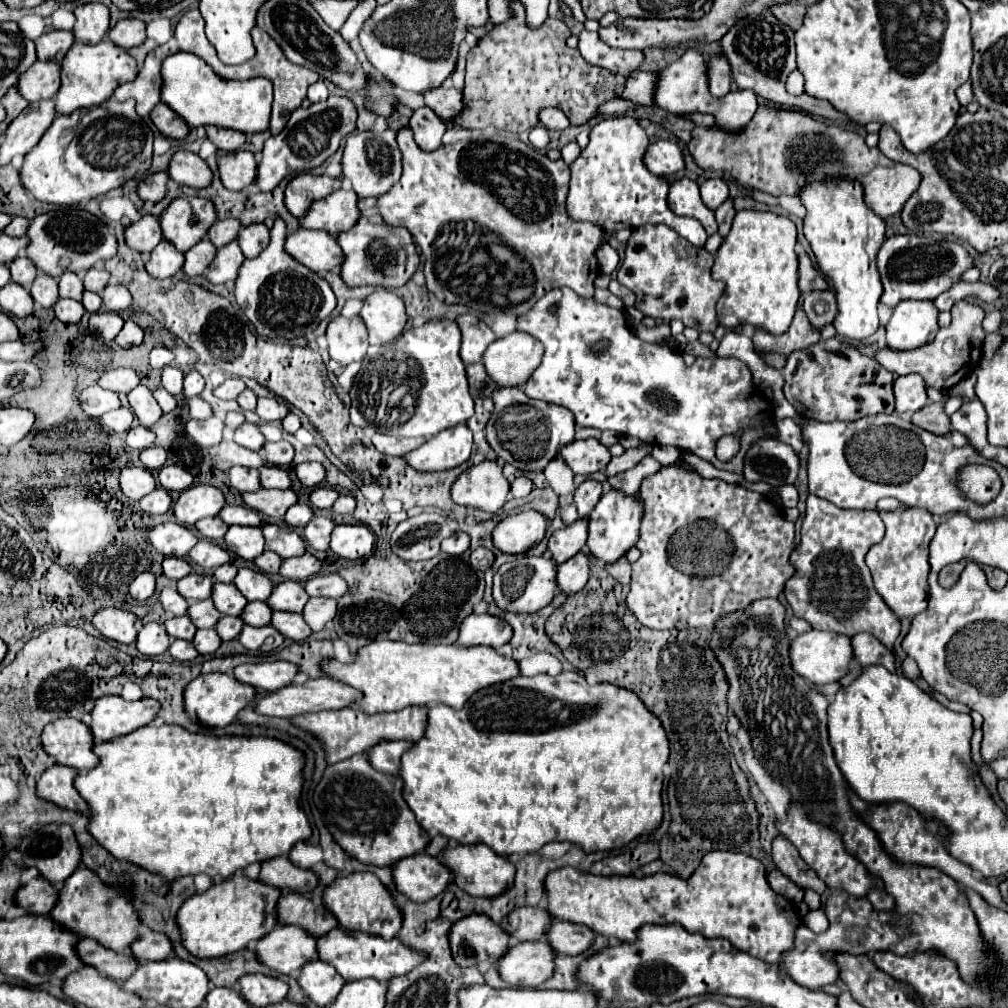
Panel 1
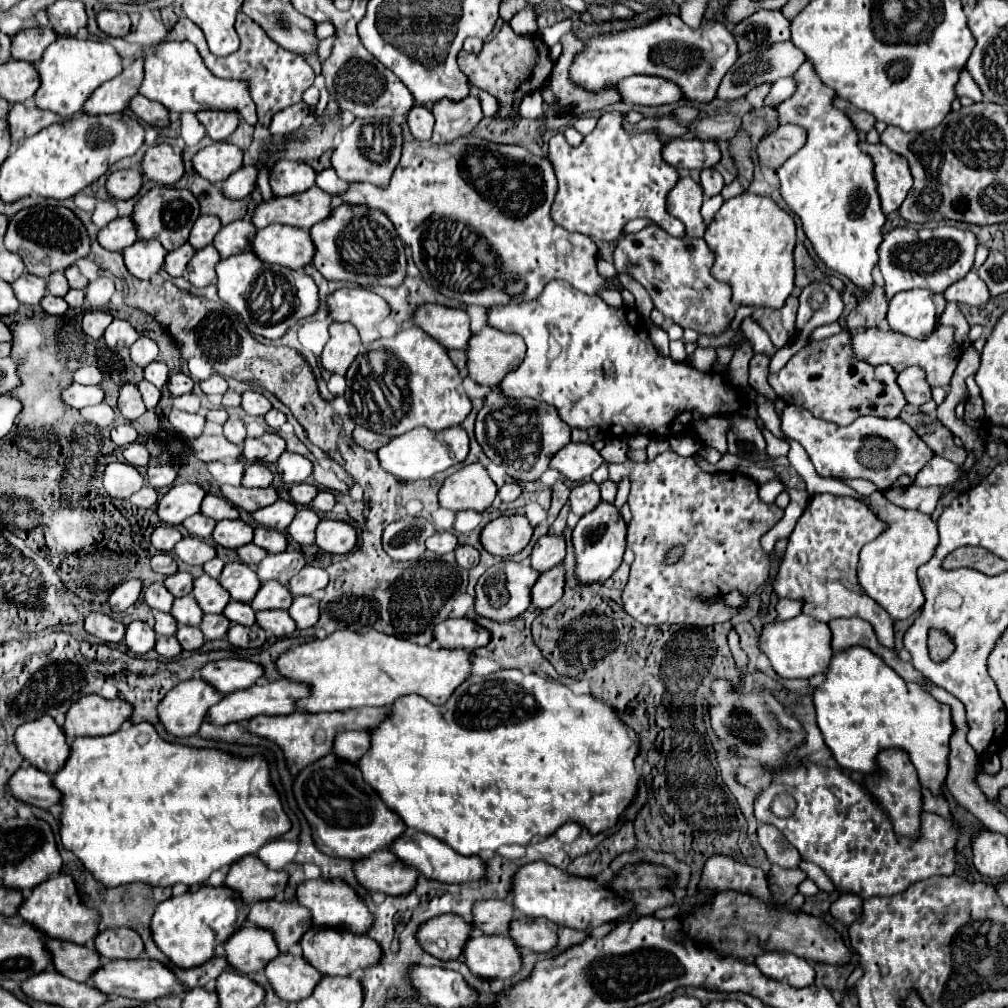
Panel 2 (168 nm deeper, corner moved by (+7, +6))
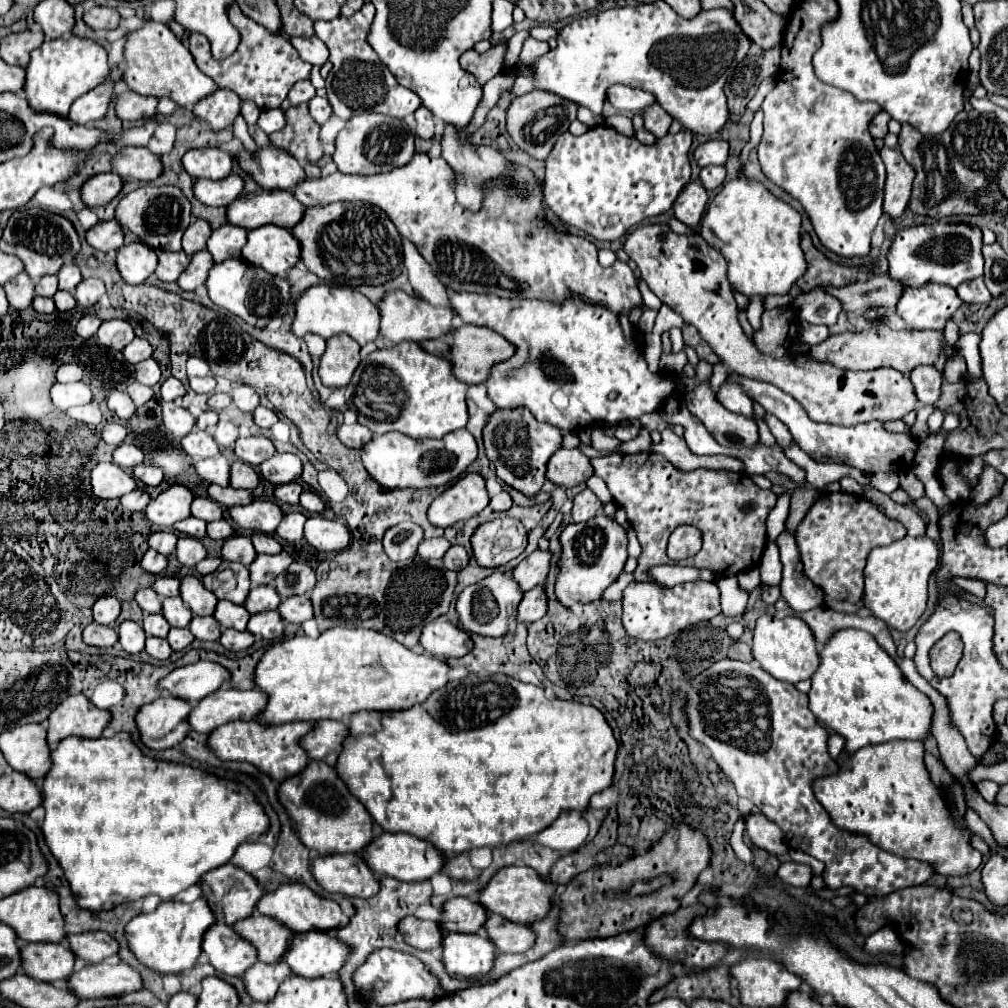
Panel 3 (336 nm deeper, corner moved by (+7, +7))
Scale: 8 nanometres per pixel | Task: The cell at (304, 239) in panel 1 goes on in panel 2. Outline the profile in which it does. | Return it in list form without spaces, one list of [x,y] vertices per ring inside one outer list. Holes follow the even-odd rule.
[[[270,224],[256,232],[256,236],[252,240],[252,252],[268,264],[280,264],[290,270],[300,270],[312,262],[314,242],[310,240],[310,232],[306,232],[302,228],[286,228],[286,224]]]

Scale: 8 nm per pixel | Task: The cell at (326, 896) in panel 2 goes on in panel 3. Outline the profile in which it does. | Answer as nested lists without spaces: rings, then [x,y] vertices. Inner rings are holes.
[[[288,883],[288,885],[282,885],[274,893],[266,893],[258,901],[256,911],[262,913],[262,915],[272,917],[276,921],[280,921],[282,925],[286,925],[294,933],[304,933],[304,931],[312,931],[312,929],[318,929],[318,931],[334,931],[334,929],[344,927],[348,923],[346,915],[342,913],[342,909],[340,909],[340,905],[336,901],[316,895],[312,889],[308,889],[302,883]]]

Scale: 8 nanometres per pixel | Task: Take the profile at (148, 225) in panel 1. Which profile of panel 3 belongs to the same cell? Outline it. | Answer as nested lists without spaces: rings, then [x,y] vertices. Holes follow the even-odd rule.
[[[100,221],[98,225],[94,225],[88,233],[86,233],[86,241],[98,249],[98,251],[118,251],[124,245],[124,235],[118,227],[118,221]]]

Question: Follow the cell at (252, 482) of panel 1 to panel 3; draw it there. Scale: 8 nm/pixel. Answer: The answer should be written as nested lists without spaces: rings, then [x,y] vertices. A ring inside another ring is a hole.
[[[224,455],[202,459],[196,463],[196,471],[208,483],[218,483],[222,487],[230,485],[230,461]]]

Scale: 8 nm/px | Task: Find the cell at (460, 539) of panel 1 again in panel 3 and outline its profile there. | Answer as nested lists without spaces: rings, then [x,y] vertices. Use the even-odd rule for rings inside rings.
[[[434,537],[434,539],[424,539],[420,543],[420,557],[422,559],[440,559],[444,557],[444,553],[450,549],[450,541],[444,537]]]

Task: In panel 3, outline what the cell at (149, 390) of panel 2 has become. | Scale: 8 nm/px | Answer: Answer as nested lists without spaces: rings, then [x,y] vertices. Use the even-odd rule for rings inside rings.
[[[134,381],[134,383],[128,387],[128,395],[132,397],[132,401],[134,401],[136,407],[142,407],[142,405],[146,405],[146,403],[154,397],[154,391],[152,391],[152,387],[146,387],[146,385]]]

